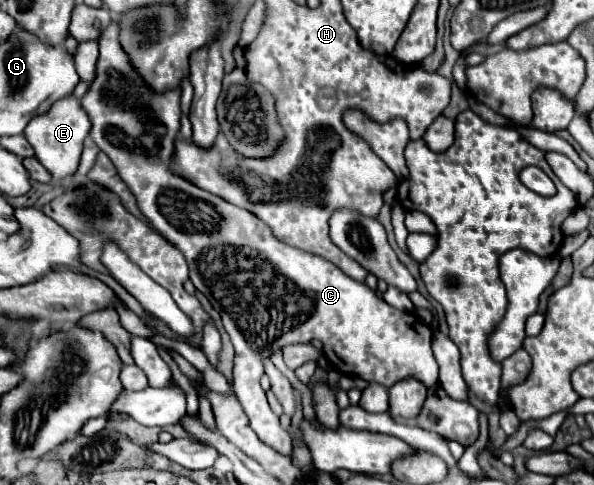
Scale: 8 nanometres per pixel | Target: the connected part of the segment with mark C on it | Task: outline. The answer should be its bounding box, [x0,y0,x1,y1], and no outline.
[82,17,468,455]

